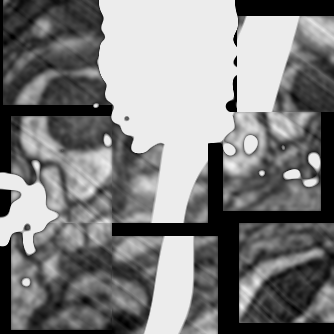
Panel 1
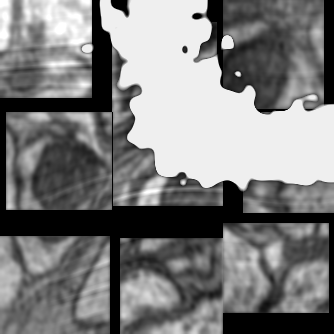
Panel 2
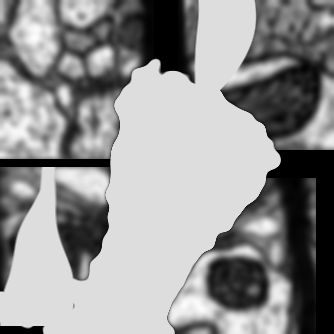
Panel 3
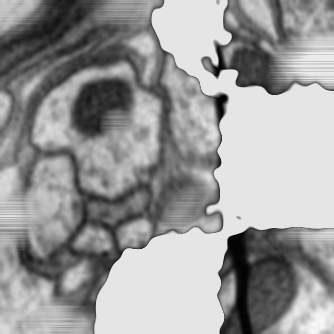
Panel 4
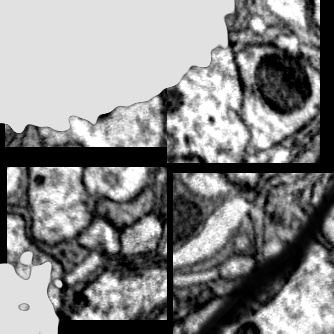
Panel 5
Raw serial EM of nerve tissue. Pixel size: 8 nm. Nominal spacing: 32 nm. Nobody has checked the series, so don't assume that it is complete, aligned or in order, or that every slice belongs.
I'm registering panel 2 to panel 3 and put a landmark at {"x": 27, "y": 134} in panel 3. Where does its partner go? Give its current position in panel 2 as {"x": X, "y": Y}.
{"x": 232, "y": 294}

